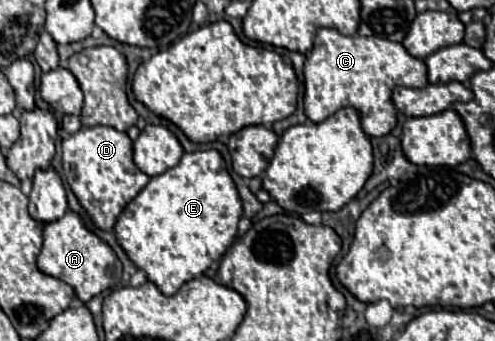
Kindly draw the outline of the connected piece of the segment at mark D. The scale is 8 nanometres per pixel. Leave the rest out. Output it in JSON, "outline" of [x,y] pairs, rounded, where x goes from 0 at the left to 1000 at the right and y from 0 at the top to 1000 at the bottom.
{"outline":[[[168,372],[127,408],[127,501],[139,548],[176,613],[184,648],[228,677],[248,607],[297,543],[301,519],[269,478],[269,413],[228,372]]]}

